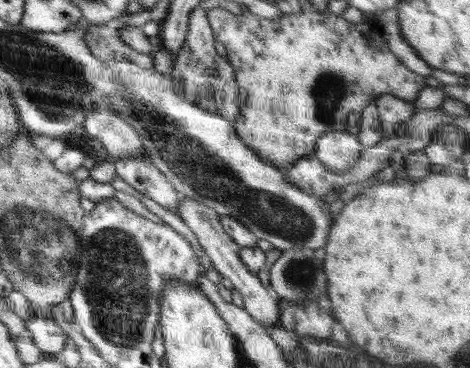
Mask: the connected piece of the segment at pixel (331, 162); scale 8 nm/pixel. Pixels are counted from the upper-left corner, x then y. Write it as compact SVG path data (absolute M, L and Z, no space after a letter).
M345 132L324 133L316 143L314 156L332 172L339 174L354 166L361 157L357 135Z

